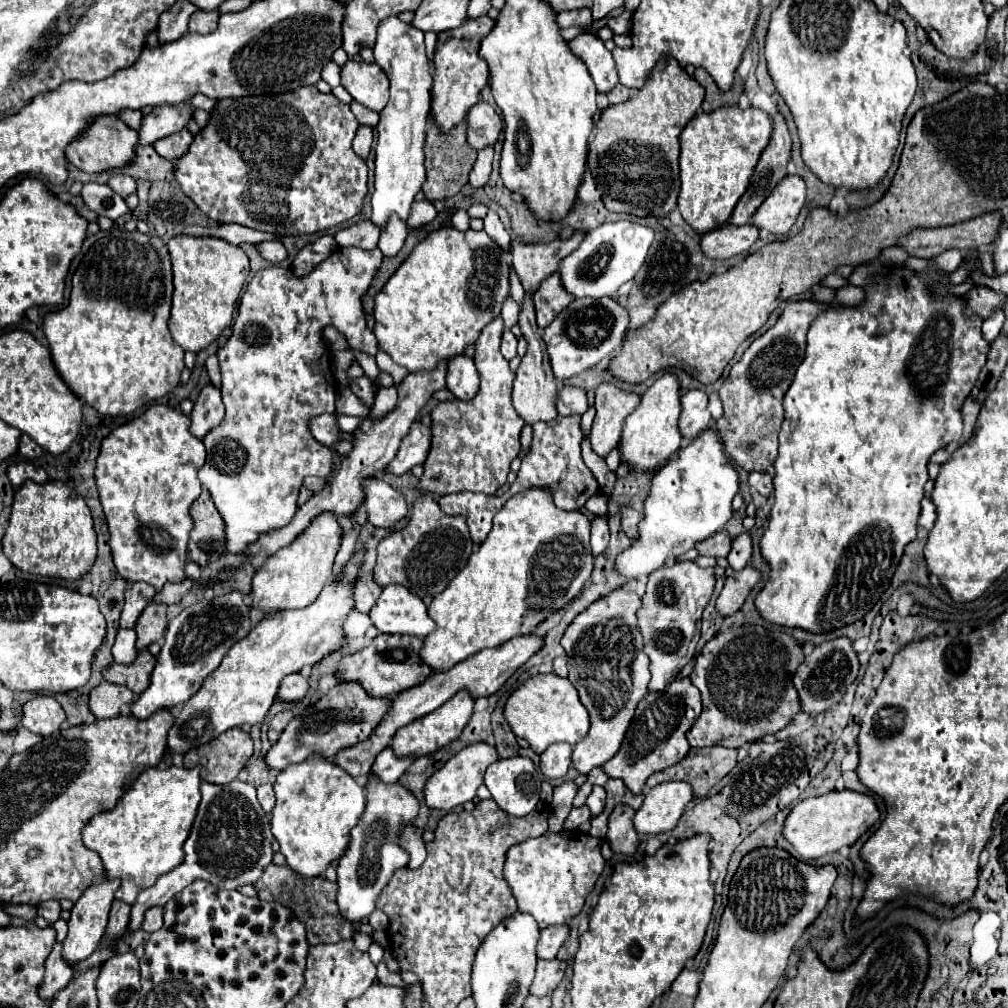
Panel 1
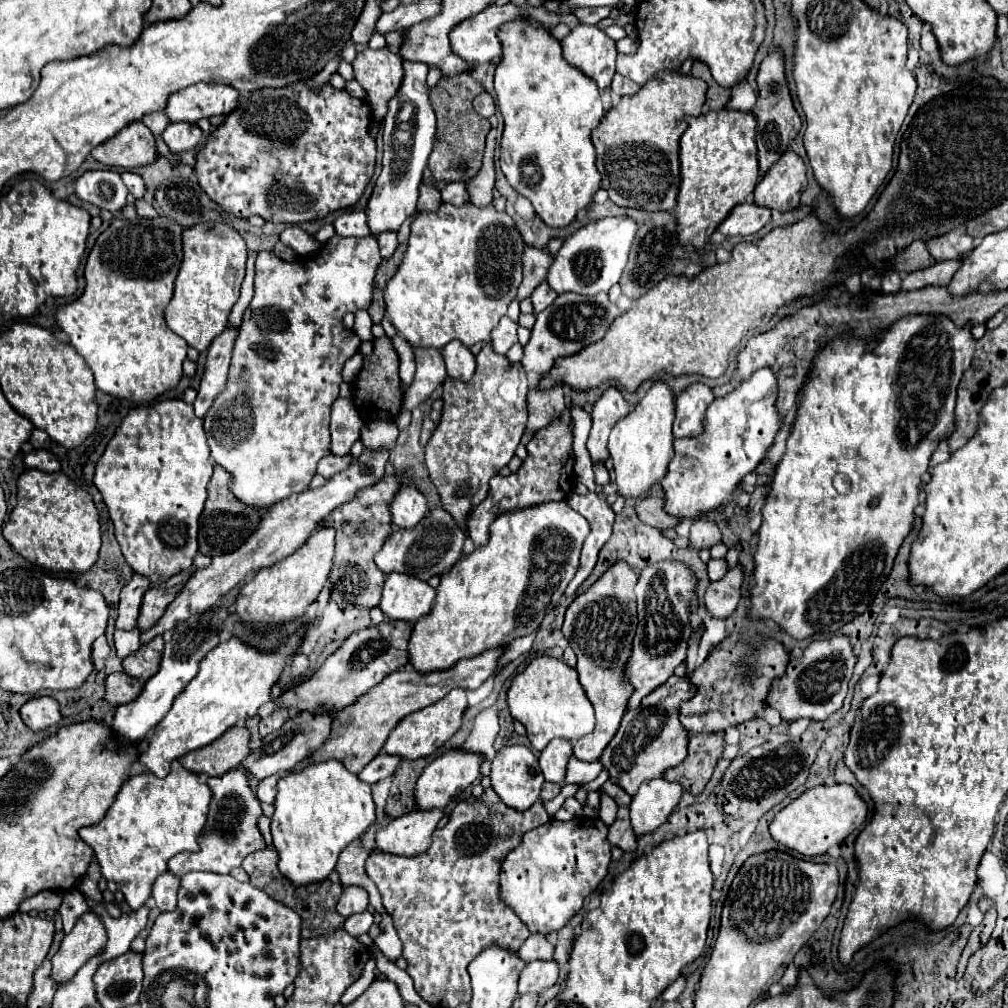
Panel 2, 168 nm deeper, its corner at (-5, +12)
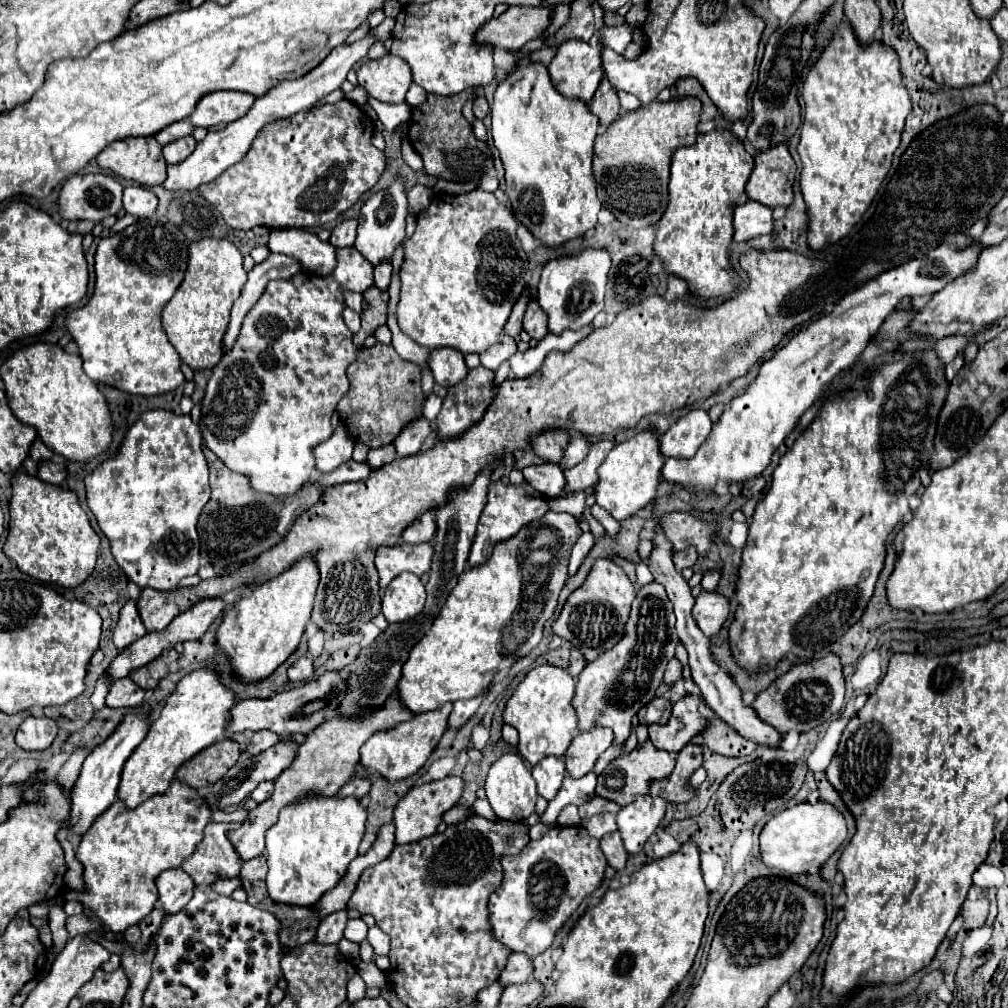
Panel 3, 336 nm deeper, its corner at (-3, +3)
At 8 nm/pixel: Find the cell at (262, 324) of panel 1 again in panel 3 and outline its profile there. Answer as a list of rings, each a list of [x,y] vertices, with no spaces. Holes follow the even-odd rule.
[[[354,247],[338,248],[338,264],[332,276],[298,272],[288,280],[268,282],[260,300],[246,314],[236,344],[218,366],[206,386],[202,400],[202,438],[204,444],[234,472],[250,478],[256,492],[292,496],[308,482],[314,472],[312,450],[332,436],[330,418],[340,398],[348,392],[346,368],[356,360],[352,332],[344,324],[342,290],[368,290],[374,286],[374,268]]]

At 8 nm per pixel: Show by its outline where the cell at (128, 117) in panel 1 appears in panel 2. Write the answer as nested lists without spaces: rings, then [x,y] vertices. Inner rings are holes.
[[[158,111],[158,113],[154,113],[154,115],[144,115],[144,117],[142,117],[142,123],[144,123],[146,127],[150,127],[150,129],[154,131],[154,135],[160,135],[162,129],[164,129],[170,121],[168,121],[168,117],[166,117],[162,111]]]

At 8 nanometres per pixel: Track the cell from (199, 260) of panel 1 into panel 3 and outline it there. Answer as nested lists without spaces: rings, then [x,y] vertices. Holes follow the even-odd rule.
[[[206,238],[190,244],[190,258],[186,276],[172,296],[172,300],[162,310],[162,324],[168,334],[170,344],[180,354],[192,370],[214,368],[224,354],[224,332],[230,320],[230,308],[240,296],[246,280],[246,270],[242,266],[242,254],[228,240]]]

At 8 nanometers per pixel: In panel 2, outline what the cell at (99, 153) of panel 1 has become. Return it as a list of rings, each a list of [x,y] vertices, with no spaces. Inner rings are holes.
[[[134,121],[126,125],[118,135],[110,137],[106,143],[100,143],[92,157],[108,167],[126,167],[134,169],[140,165],[148,165],[156,159],[156,141],[152,131],[140,123]]]

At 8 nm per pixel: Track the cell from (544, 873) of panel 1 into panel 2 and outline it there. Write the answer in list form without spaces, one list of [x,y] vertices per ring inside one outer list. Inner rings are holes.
[[[578,817],[572,821],[550,819],[542,827],[528,831],[522,843],[510,851],[502,863],[500,871],[500,897],[502,901],[516,911],[516,915],[526,923],[530,933],[552,933],[564,927],[580,909],[584,899],[598,887],[606,877],[610,865],[610,841],[608,827],[600,819]]]

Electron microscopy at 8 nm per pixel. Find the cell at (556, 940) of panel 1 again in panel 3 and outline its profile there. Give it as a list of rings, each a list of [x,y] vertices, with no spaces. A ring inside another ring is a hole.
[[[512,952],[512,954],[508,956],[508,962],[506,962],[504,972],[498,976],[498,982],[504,984],[504,986],[522,984],[522,982],[526,982],[530,976],[532,976],[532,960],[530,960],[528,956],[524,956],[524,954]]]

